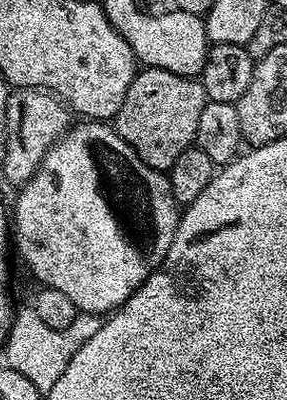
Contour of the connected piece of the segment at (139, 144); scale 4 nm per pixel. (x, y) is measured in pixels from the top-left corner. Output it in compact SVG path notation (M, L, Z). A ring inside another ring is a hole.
M145 67L134 77L131 87L127 87L123 107L119 107L115 118L115 128L147 167L168 171L175 159L196 142L199 114L206 100L205 88L198 78Z

